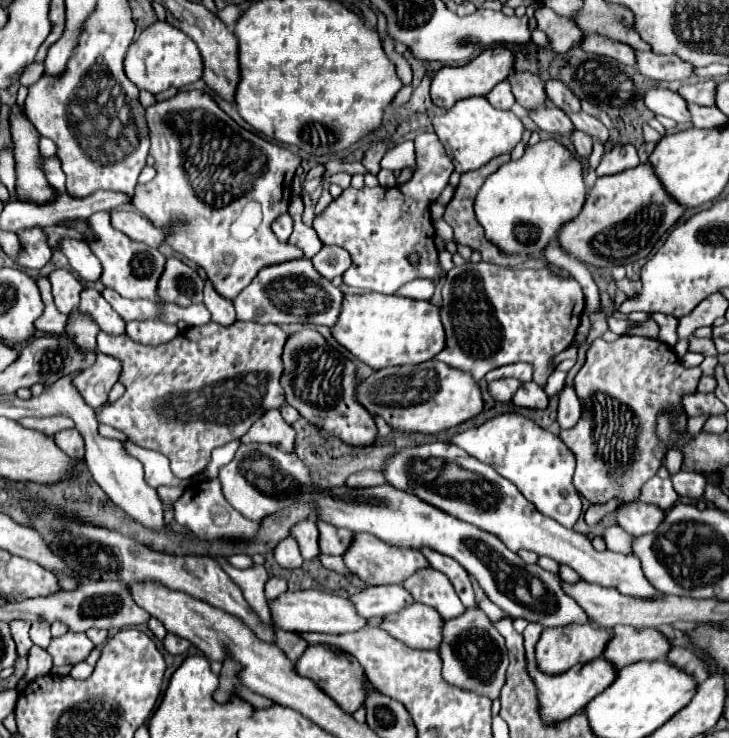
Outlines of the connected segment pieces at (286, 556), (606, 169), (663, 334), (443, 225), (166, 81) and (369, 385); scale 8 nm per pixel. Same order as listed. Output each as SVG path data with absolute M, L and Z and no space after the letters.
M292 536L280 540L280 542L276 544L276 548L272 550L272 554L274 554L274 560L276 560L282 568L298 568L298 566L302 566L302 562L304 562L304 558L302 558L302 554L300 554L300 550L298 550L298 546L296 546L296 540L294 540Z
M632 144L626 146L614 146L610 152L606 152L596 168L598 176L608 176L608 174L618 174L624 170L630 170L634 166L638 166L638 152Z
M653 313L652 318L660 328L658 339L673 348L678 342L677 326L679 319L662 313Z
M444 220L433 221L433 225L436 231L436 235L444 240L454 239L452 227L447 224Z
M154 22L148 26L136 42L128 48L128 54L124 58L124 70L132 82L140 90L148 90L152 94L158 94L170 86L174 88L184 88L186 84L194 84L202 78L204 72L204 62L198 46L182 34L178 28L174 28L168 22Z
M438 360L382 368L356 386L356 400L372 416L382 416L390 428L406 434L436 434L474 418L482 410L478 384L462 370L450 368Z

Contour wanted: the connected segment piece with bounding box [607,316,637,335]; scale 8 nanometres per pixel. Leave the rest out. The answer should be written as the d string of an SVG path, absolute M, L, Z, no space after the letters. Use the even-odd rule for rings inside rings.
M614 316L607 318L609 330L619 335L624 335L628 328L635 326L636 322L630 322L625 319L617 319Z

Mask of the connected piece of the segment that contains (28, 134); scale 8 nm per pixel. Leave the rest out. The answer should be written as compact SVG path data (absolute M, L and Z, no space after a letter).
M18 108L12 110L12 140L14 140L14 158L16 158L16 196L30 202L48 202L56 198L58 192L48 184L40 168L38 152L40 134Z

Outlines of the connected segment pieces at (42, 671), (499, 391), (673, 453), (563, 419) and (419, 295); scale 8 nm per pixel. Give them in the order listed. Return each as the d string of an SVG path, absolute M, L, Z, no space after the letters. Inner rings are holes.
M32 646L30 652L28 652L28 670L26 670L26 678L28 680L34 680L34 678L40 678L40 676L46 676L50 674L54 668L52 664L52 656L40 648L40 646Z
M500 378L488 384L488 394L498 402L510 402L510 398L518 388L520 388L520 382L516 378Z
M670 450L666 453L664 458L664 465L668 468L670 472L670 477L674 476L676 472L679 472L681 469L683 461L683 453L680 450Z
M566 386L560 392L560 402L558 402L558 424L560 430L574 428L582 416L582 406L580 400L576 398L576 392L572 386Z
M416 278L414 282L402 286L396 294L398 296L406 296L406 298L414 298L414 300L430 300L432 294L434 294L434 280L428 280L428 278Z

